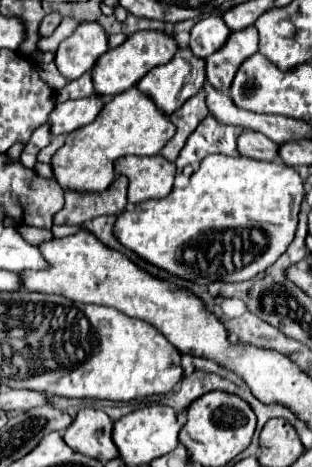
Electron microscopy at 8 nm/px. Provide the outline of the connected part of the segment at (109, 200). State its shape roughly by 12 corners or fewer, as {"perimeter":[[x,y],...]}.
{"perimeter":[[118,176],[106,192],[66,190],[54,224],[80,226],[104,214],[120,214],[128,178]]}

